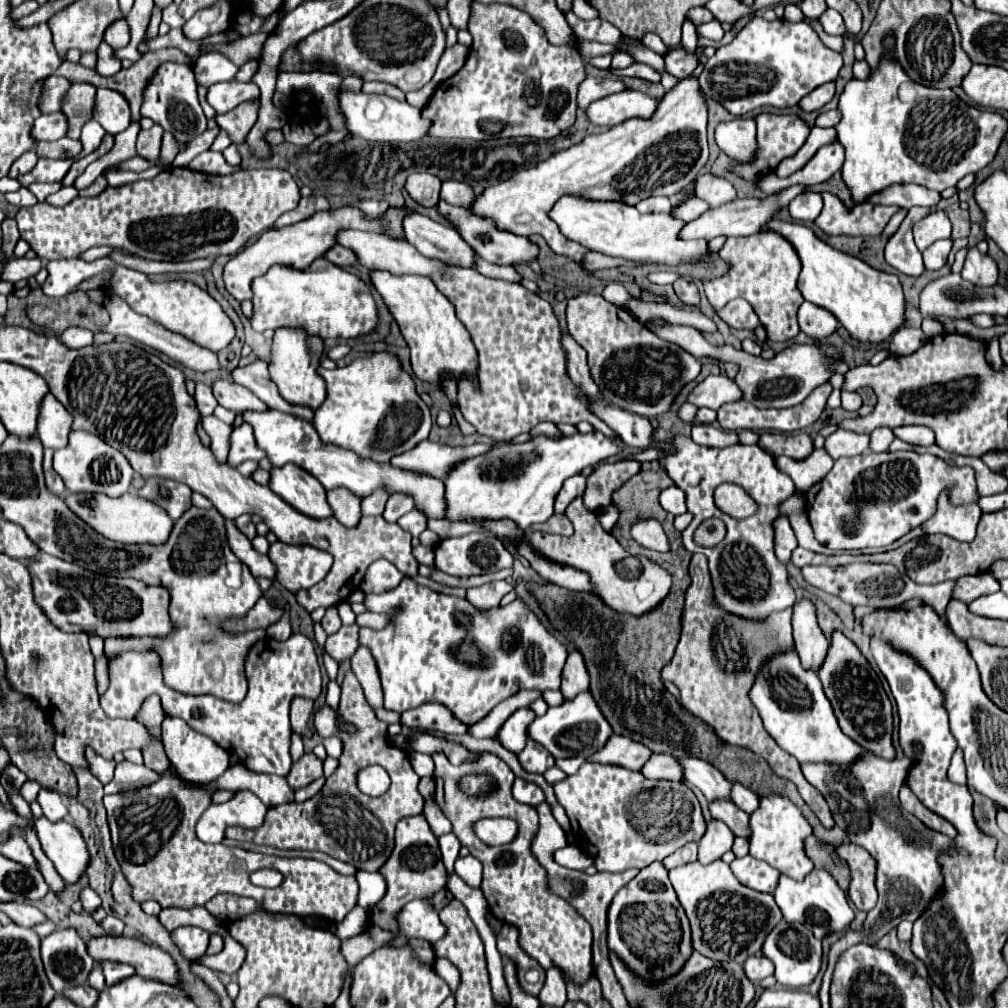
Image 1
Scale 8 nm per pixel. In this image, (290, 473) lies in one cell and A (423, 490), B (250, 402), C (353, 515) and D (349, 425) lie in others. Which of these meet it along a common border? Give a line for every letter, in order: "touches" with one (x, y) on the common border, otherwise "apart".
A: touches (305, 471)
B: apart
C: touches (328, 503)
D: apart

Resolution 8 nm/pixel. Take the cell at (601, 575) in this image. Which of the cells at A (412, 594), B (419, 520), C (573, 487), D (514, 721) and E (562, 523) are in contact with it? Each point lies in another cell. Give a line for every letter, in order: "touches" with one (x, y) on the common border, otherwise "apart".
A: apart
B: apart
C: touches (571, 502)
D: apart
E: touches (558, 534)

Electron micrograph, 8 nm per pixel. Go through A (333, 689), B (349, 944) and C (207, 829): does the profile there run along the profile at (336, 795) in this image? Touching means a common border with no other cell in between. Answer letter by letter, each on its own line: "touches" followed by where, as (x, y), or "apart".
A: touches (338, 701)
B: touches (393, 838)
C: touches (257, 826)

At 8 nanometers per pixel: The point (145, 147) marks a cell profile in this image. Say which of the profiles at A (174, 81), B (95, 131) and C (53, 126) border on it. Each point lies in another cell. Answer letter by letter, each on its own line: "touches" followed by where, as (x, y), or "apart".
A: touches (160, 126)
B: apart
C: apart

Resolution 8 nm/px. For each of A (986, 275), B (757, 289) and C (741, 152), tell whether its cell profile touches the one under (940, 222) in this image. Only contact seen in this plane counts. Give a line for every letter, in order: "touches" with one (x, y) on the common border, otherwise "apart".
A: apart
B: apart
C: apart

